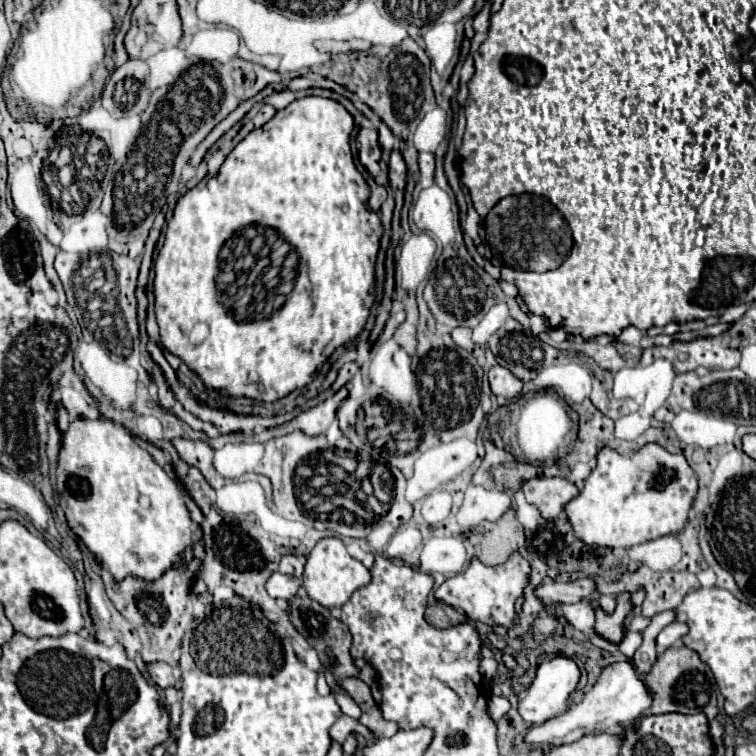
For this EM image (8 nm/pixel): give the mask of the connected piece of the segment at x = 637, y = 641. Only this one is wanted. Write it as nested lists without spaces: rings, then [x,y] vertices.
[[[625,632],[625,636],[623,636],[623,640],[619,642],[619,650],[627,656],[627,658],[631,658],[633,656],[633,652],[641,646],[641,642],[643,642],[643,636],[641,636],[641,632]]]

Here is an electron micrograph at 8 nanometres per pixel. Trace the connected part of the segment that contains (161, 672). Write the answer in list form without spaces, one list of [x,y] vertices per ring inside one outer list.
[[[147,662],[147,672],[151,676],[151,680],[159,686],[159,688],[167,688],[175,684],[173,678],[173,668],[165,662]]]

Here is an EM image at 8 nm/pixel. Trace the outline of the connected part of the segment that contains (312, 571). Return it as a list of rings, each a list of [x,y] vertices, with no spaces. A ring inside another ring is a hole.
[[[333,536],[323,538],[315,544],[315,548],[311,550],[311,554],[307,558],[305,572],[303,572],[303,586],[305,586],[307,594],[327,608],[331,608],[331,606],[341,608],[351,598],[351,594],[357,588],[365,586],[369,580],[371,580],[369,570],[359,560],[351,558],[345,550],[345,544]]]

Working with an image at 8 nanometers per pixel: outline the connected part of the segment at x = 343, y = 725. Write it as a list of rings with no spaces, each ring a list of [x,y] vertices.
[[[339,718],[335,724],[333,724],[333,728],[331,728],[331,738],[333,740],[337,740],[337,742],[343,742],[347,736],[349,736],[349,732],[357,732],[357,734],[361,734],[363,738],[367,738],[367,740],[371,740],[373,738],[373,734],[363,726],[363,724],[359,724],[357,720],[353,720],[353,718]]]

